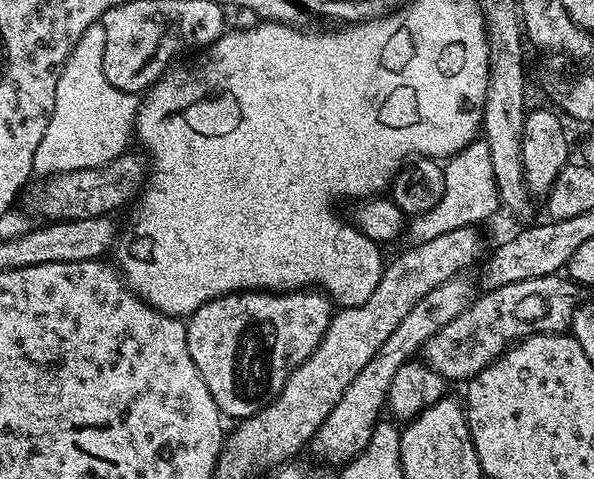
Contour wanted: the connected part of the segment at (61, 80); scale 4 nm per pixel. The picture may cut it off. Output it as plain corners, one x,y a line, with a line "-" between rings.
99,23
91,24
68,52
58,78
58,90
54,94
50,126
46,126
46,134
42,134
38,150
34,150
33,173
101,168
115,156
129,151
128,139
131,141
134,136
138,100
133,93
118,90
118,86
110,86
110,82
106,82
106,74
102,70
105,50
106,30
103,23

